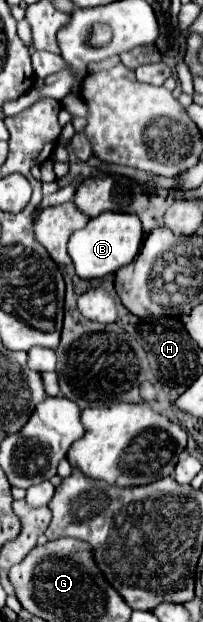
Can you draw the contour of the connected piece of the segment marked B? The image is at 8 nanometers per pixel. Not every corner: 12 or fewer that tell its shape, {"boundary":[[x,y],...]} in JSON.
{"boundary":[[102,212],[68,242],[80,278],[130,264],[144,234],[136,214]]}

